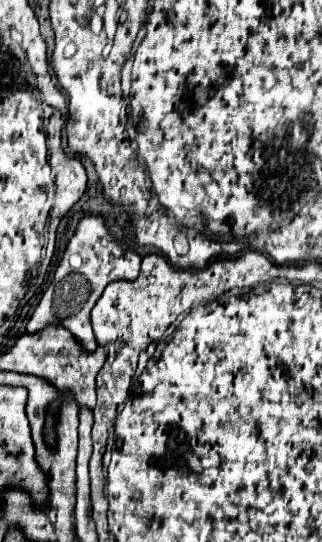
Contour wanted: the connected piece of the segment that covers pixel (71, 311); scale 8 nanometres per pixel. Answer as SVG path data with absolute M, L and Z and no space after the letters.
M96 215L84 217L78 223L76 233L68 241L68 247L58 263L54 281L42 295L32 319L28 321L28 333L36 333L50 323L64 325L82 343L86 351L94 351L98 345L90 325L90 311L94 303L100 299L108 283L118 279L136 279L138 273L140 273L138 253L130 249L122 249L108 233L102 217Z

